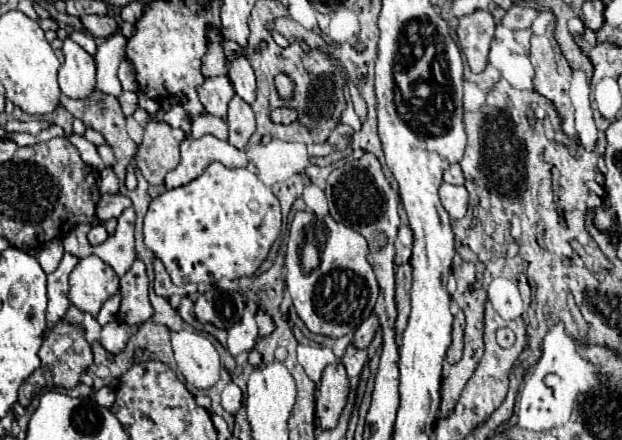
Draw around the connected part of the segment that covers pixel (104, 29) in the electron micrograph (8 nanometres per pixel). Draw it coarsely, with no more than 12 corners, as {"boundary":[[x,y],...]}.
{"boundary":[[82,16],[94,38],[106,38],[118,30],[110,16]]}

